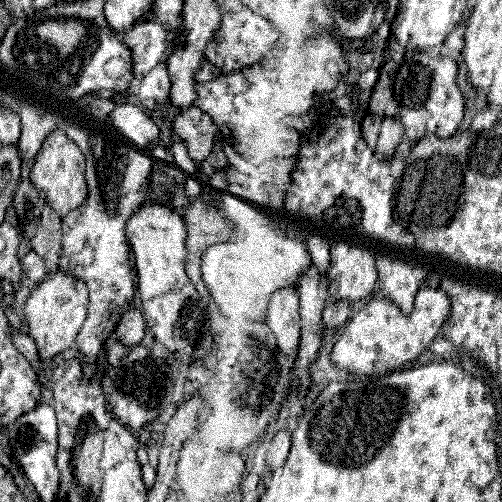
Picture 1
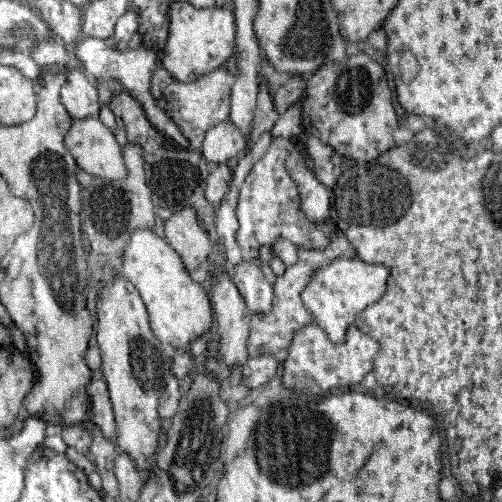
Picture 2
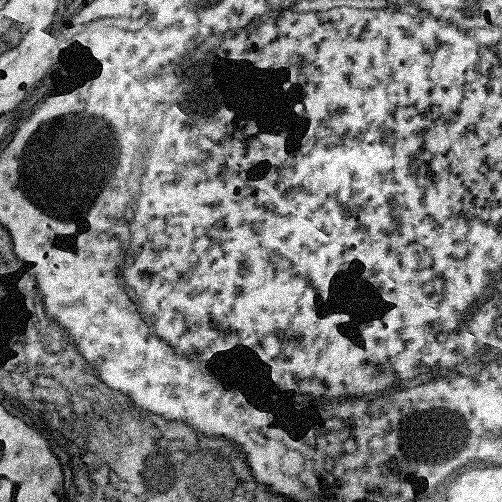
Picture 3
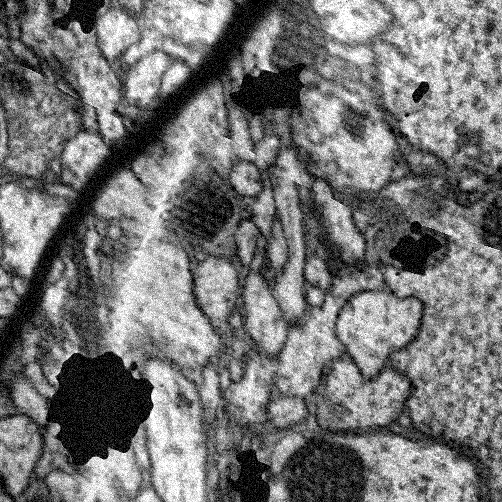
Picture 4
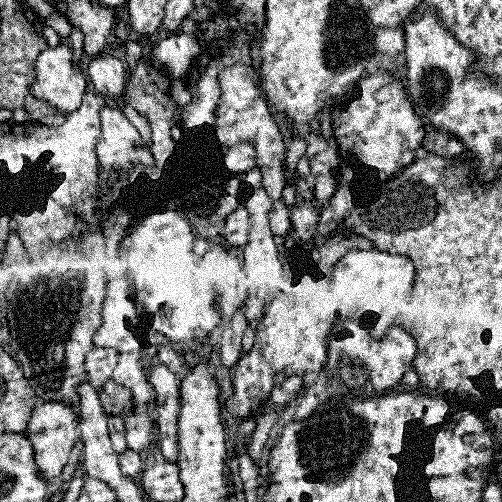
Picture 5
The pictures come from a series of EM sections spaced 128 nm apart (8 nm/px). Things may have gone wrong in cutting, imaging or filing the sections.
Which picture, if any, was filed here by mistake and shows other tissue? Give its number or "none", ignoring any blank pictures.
3

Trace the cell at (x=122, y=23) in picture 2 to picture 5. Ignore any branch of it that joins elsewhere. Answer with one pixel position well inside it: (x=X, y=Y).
(x=180, y=5)

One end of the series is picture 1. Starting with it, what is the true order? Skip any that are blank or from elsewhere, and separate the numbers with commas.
1, 2, 4, 5

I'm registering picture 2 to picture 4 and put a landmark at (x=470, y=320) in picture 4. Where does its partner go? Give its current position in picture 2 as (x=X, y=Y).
(x=428, y=277)

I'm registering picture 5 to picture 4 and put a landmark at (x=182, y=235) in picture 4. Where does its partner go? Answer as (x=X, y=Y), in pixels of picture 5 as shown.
(x=191, y=213)

